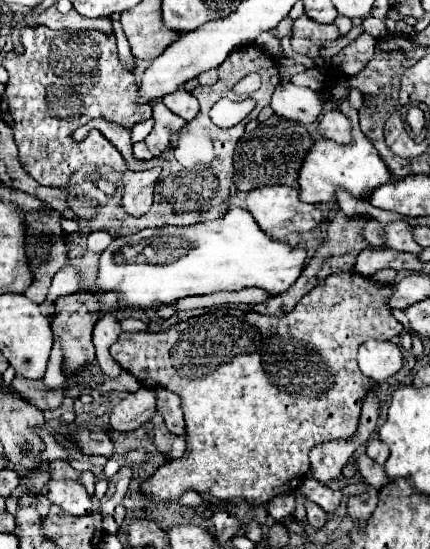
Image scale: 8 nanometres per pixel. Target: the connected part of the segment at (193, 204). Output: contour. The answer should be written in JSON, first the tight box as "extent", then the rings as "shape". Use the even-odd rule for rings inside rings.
{"extent":[73,47,279,233],"shape":[[[243,47],[233,51],[219,67],[219,81],[211,87],[207,85],[197,85],[191,93],[193,97],[200,103],[200,111],[197,116],[189,121],[187,125],[179,131],[179,138],[175,145],[173,141],[171,148],[165,152],[163,157],[155,157],[151,161],[137,161],[133,156],[133,144],[131,142],[131,129],[125,129],[123,125],[115,125],[113,121],[107,121],[105,117],[99,119],[91,119],[85,127],[81,125],[81,129],[77,129],[73,133],[75,141],[83,141],[89,133],[89,129],[99,129],[117,149],[121,149],[123,158],[127,167],[132,171],[144,171],[159,165],[163,169],[163,177],[155,183],[155,199],[153,205],[149,209],[147,215],[139,217],[135,223],[135,227],[127,227],[131,233],[145,229],[145,227],[161,227],[161,225],[191,225],[197,223],[201,219],[201,215],[205,211],[209,211],[213,205],[221,205],[221,203],[229,203],[229,187],[233,185],[233,149],[237,139],[240,139],[245,133],[246,124],[256,119],[261,110],[268,106],[272,97],[273,89],[277,87],[279,79],[277,73],[273,71],[273,59],[257,49],[257,47]],[[239,53],[241,53],[241,63],[245,63],[247,73],[255,71],[263,77],[263,85],[259,91],[255,91],[250,95],[257,104],[251,113],[241,123],[237,123],[231,129],[221,129],[215,127],[213,121],[209,119],[209,109],[213,107],[215,101],[219,101],[225,95],[231,95],[231,87],[239,81]],[[207,111],[207,113],[205,113]],[[199,166],[199,167],[198,167]]]}

